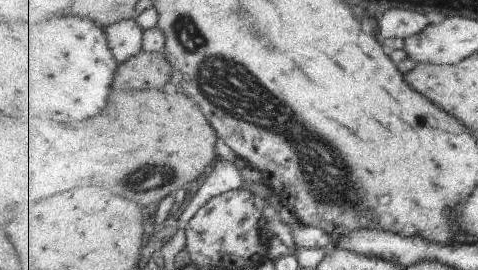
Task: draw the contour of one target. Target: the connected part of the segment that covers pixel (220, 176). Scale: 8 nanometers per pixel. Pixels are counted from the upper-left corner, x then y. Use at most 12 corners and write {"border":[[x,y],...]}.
{"border":[[218,159],[175,218],[186,224],[210,199],[242,189],[247,179],[232,161]]}

